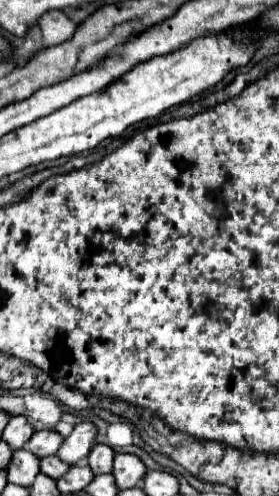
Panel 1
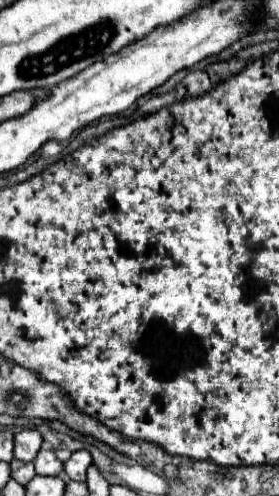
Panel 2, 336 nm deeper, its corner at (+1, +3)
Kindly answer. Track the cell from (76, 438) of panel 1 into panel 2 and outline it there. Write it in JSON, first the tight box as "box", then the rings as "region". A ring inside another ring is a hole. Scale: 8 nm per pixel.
{"box":[33,448,63,476],"region":[[[41,448],[33,464],[35,464],[35,474],[39,476],[57,476],[63,470],[63,462],[55,458],[53,448]]]}

